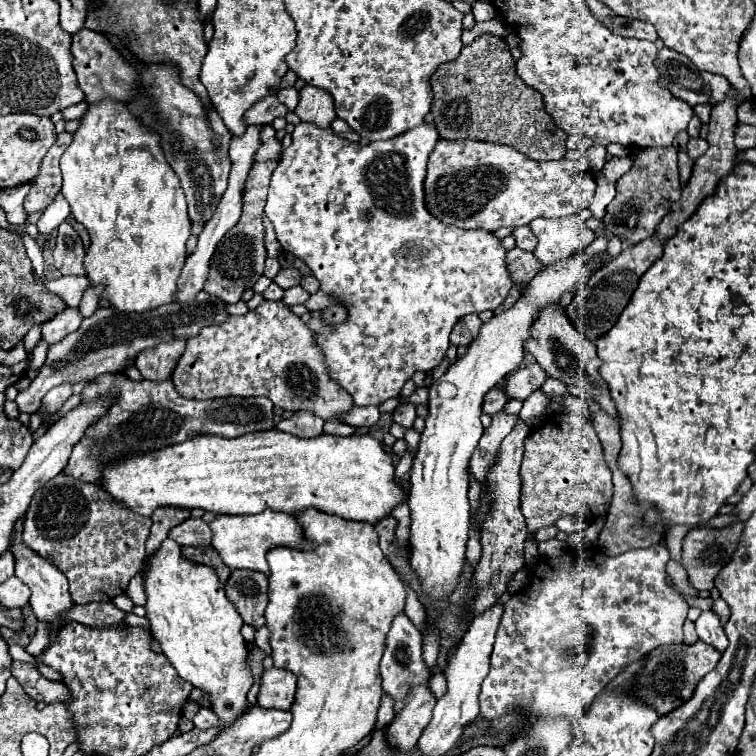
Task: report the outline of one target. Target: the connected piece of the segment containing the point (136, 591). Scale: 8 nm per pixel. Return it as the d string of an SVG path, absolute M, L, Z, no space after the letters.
M142 571L134 575L134 579L128 585L126 595L134 601L134 605L144 605L146 603L146 593L144 593L144 575Z

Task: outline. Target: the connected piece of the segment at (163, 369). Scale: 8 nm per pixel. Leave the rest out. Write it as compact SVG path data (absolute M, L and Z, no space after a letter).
M174 339L172 343L160 343L148 351L142 351L136 357L136 367L148 381L166 381L172 377L172 371L178 359L184 353L184 339Z

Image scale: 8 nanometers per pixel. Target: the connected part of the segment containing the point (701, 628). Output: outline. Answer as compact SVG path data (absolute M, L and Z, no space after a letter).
M702 611L702 615L696 621L696 633L698 633L700 641L712 645L720 653L728 647L728 637L724 633L724 627L722 627L720 619L716 619L716 615L712 615L712 611Z

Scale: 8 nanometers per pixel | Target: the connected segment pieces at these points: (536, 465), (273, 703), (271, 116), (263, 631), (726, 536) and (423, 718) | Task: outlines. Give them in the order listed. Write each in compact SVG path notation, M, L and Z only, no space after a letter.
M574 413L554 415L552 419L556 421L534 429L524 441L520 503L528 533L554 525L564 515L584 517L591 505L600 505L596 517L604 519L612 501L612 471L604 463L602 443L594 427Z
M272 667L262 675L258 705L264 709L290 709L288 691L290 691L290 705L292 705L296 693L296 675L292 675L292 671Z
M266 95L246 113L246 125L266 125L272 123L276 117L286 117L286 113L286 105L282 105L276 95Z
M263 626L255 632L255 644L261 648L265 653L271 653L271 647L269 645L271 633L266 626Z
M744 523L726 527L726 529L696 527L696 529L688 531L688 535L682 541L680 565L686 569L692 589L696 589L696 591L710 591L714 587L714 577L718 575L720 567L724 567L724 563L728 563L732 551L736 549L736 539L740 537L742 529L744 529Z
M428 683L412 687L404 709L400 713L396 713L396 717L390 723L388 743L400 751L408 751L408 749L416 747L424 727L432 719L434 703L436 703L436 699L434 699L432 691L428 689Z

